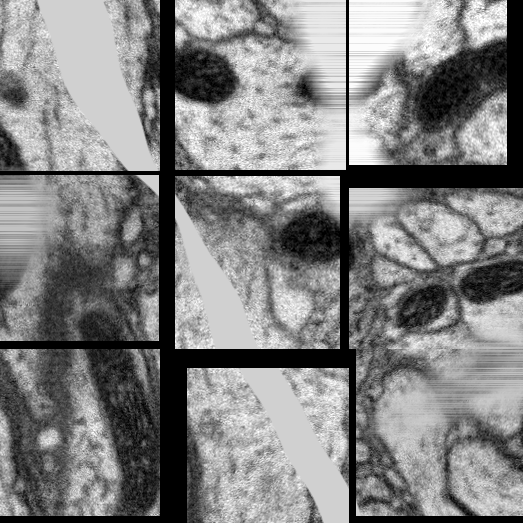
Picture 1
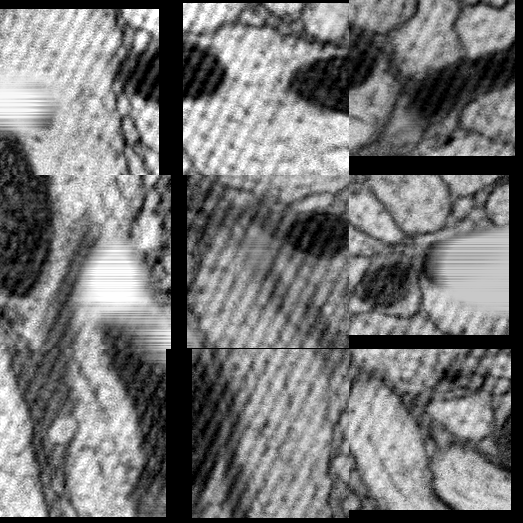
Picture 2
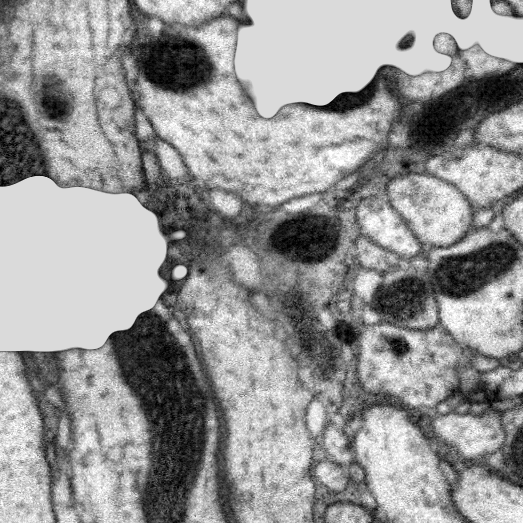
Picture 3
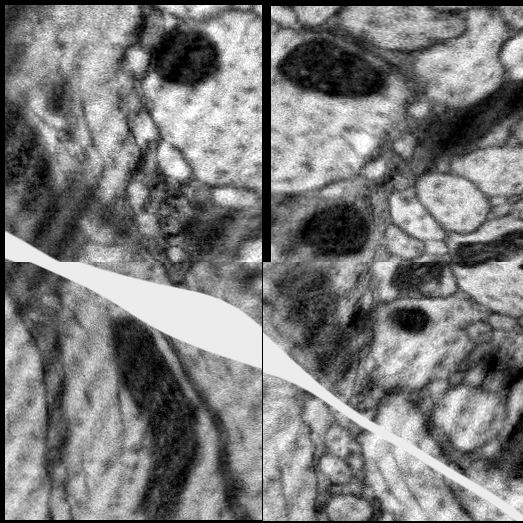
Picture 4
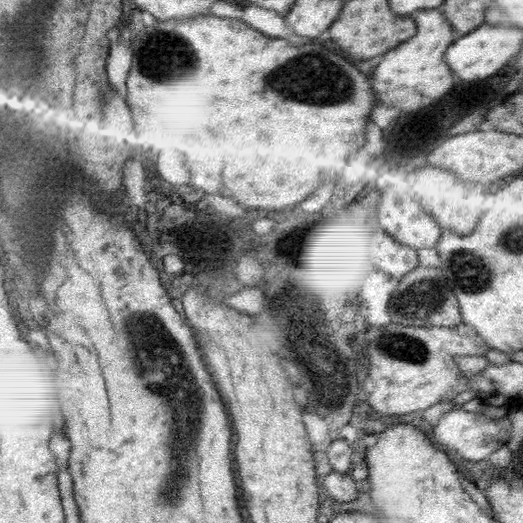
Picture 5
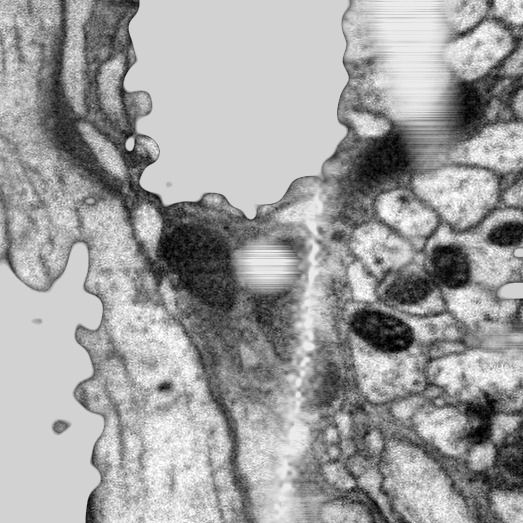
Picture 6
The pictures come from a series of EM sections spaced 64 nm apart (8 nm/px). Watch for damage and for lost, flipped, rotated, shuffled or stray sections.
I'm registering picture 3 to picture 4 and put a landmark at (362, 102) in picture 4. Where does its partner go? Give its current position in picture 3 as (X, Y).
(345, 116)

